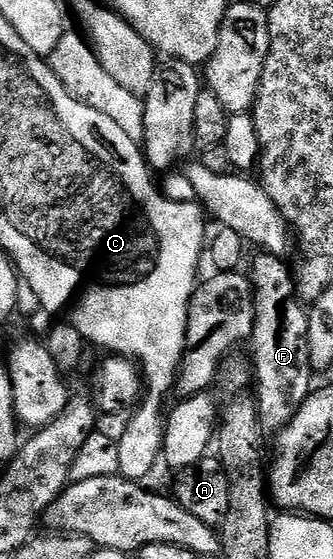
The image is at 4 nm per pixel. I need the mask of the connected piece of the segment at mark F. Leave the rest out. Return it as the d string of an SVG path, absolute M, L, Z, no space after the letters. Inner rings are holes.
M254 253L253 267L247 270L247 277L253 284L253 307L255 308L255 324L253 325L253 370L251 378L257 382L257 411L259 424L266 435L276 436L283 427L299 412L302 404L308 400L311 387L314 385L315 371L309 365L309 349L307 348L307 328L309 327L309 311L306 303L297 297L297 284L292 269L284 266L282 259L275 254Z

